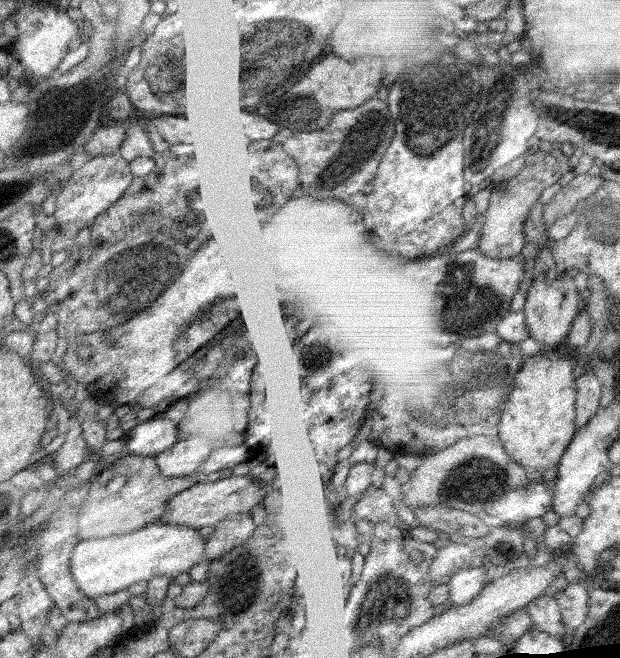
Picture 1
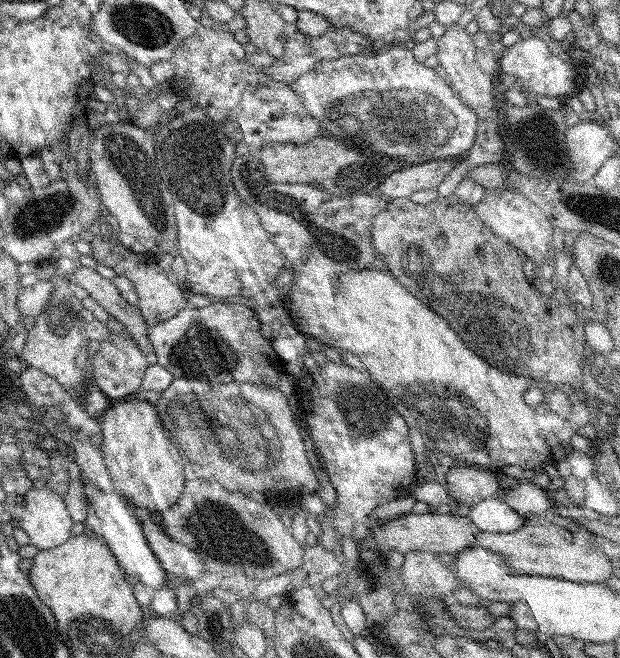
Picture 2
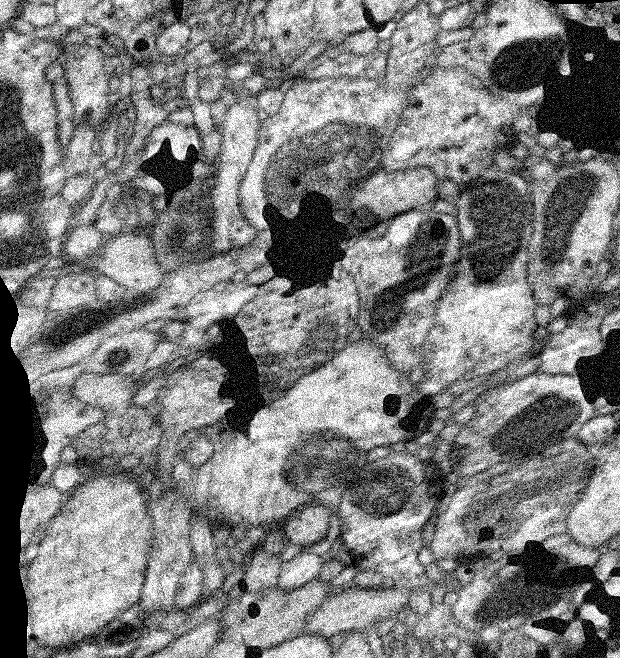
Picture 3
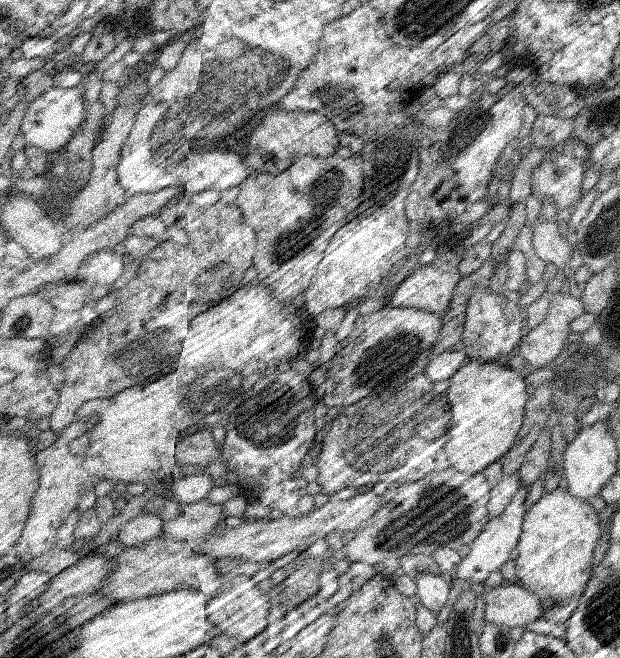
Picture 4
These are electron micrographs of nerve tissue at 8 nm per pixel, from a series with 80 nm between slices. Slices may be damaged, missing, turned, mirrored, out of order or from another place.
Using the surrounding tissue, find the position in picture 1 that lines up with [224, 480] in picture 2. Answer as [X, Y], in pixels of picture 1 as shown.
[458, 439]

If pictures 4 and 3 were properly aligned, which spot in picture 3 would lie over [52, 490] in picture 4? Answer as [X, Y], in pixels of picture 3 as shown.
[167, 547]

